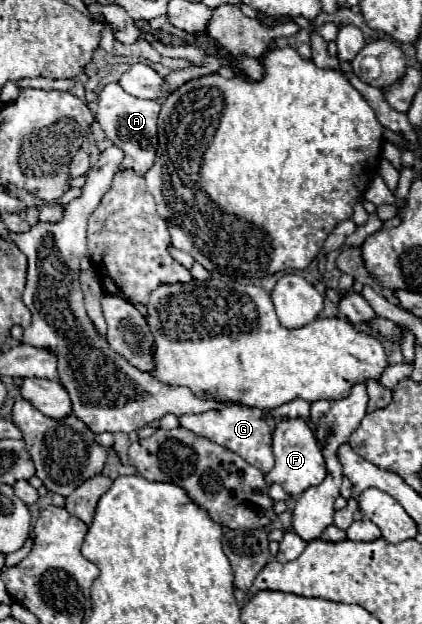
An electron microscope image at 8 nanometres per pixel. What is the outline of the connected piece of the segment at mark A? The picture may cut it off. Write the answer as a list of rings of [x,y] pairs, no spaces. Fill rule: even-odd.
[[[107,83],[97,103],[99,103],[97,105],[99,123],[103,131],[117,147],[125,151],[121,169],[133,167],[137,173],[145,175],[145,171],[149,171],[149,167],[153,165],[153,159],[157,157],[157,115],[161,105],[157,101],[145,101],[125,93],[119,83]]]

